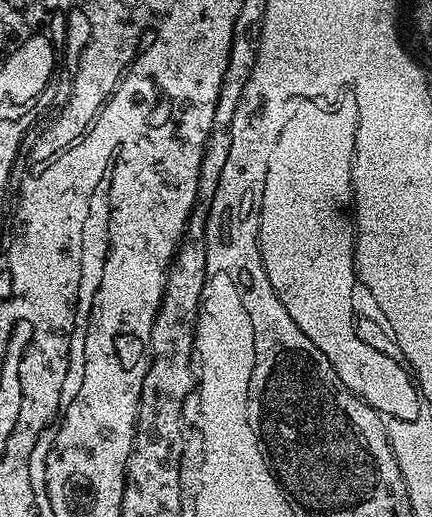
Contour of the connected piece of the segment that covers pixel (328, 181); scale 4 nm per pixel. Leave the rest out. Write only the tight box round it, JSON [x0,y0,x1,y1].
[260,99,416,420]

